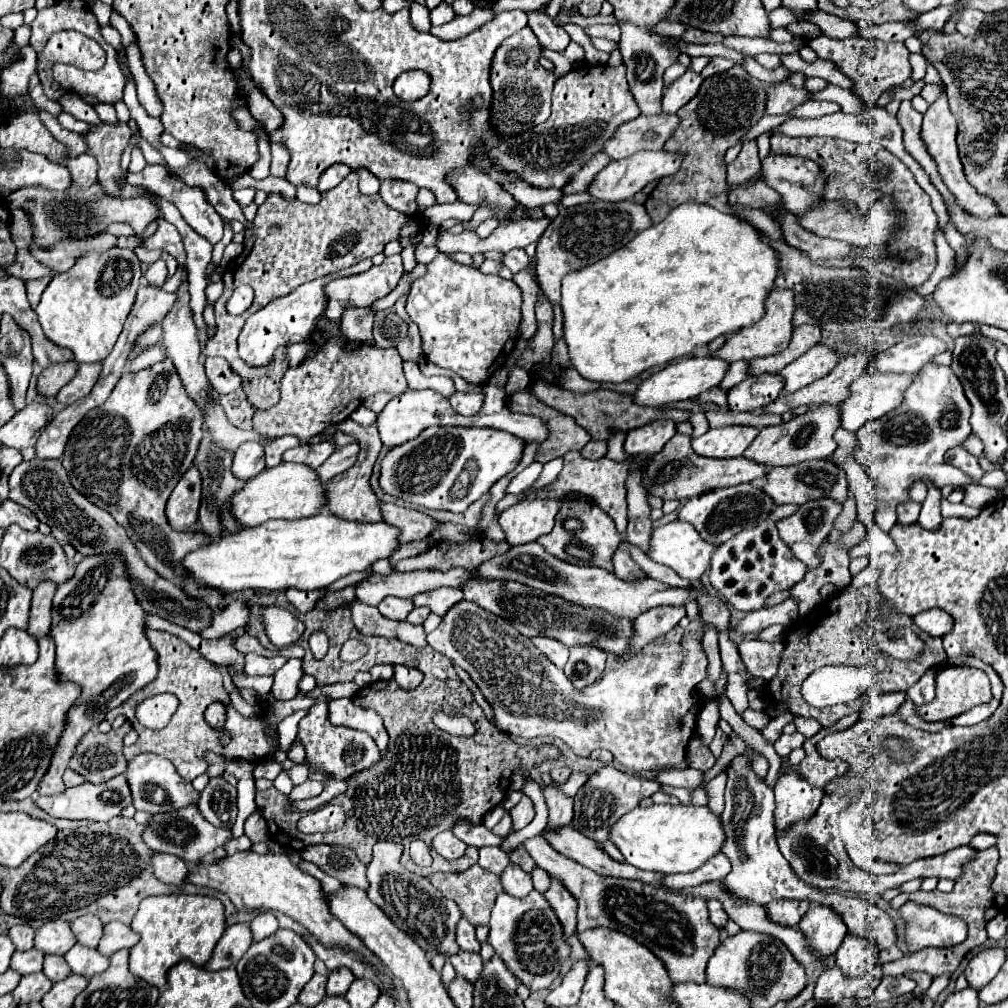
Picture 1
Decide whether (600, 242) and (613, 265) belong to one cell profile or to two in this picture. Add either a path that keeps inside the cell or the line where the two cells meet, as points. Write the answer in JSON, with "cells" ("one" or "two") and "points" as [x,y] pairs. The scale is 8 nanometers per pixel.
{"cells":"two","points":[[572,273],[574,270],[577,271],[577,269],[594,265],[597,261],[608,257],[613,251],[624,247],[641,233]]}

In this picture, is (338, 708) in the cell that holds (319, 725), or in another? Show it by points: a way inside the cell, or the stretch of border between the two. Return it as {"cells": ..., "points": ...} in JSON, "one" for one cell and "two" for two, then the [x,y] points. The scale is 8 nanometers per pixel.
{"cells":"two","points":[[328,700],[328,718],[331,720],[331,723],[333,725],[366,731],[375,740],[380,754],[382,754]]}

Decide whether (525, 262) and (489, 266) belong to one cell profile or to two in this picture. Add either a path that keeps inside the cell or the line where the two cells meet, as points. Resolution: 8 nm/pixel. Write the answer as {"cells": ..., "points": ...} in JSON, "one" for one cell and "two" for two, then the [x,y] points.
{"cells":"two","points":[[501,261],[503,265],[506,265],[510,269],[510,272],[513,273],[514,276]]}

